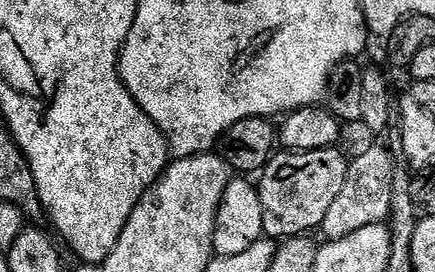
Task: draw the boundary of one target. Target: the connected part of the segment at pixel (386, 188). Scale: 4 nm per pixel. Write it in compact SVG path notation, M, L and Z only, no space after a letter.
M371 146L363 150L354 159L350 159L345 184L337 195L337 200L325 212L325 220L321 227L324 239L349 236L349 232L357 232L357 228L365 228L369 224L383 224L391 214L391 201L395 198L395 162L391 154L383 146Z

